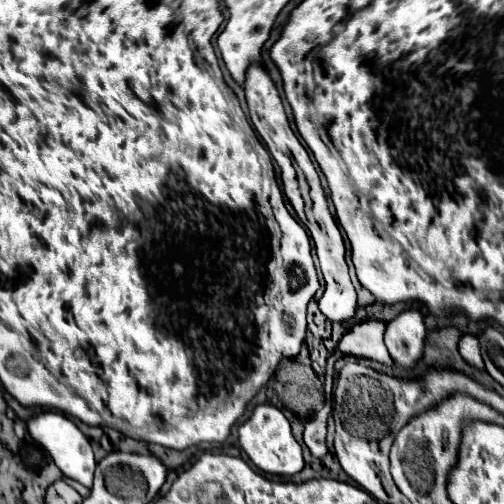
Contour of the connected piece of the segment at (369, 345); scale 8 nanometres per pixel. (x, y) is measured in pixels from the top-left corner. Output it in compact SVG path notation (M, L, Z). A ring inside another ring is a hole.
M368 319L360 325L356 325L354 329L350 329L342 337L336 353L328 359L328 373L334 373L334 363L342 355L366 357L366 359L380 361L382 365L390 367L394 361L384 347L384 329L386 329L386 325L382 321L376 321L376 319Z

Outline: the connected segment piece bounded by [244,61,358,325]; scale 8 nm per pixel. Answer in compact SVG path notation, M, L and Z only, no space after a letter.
M252 61L246 67L246 79L244 79L244 91L246 91L246 101L248 101L248 109L250 109L250 119L254 129L258 131L258 135L264 139L268 151L272 153L272 157L276 159L276 163L280 165L280 177L282 177L282 187L284 193L290 201L290 205L294 207L300 223L308 229L314 245L316 245L316 253L320 259L320 269L324 275L324 283L326 283L326 291L322 295L322 299L318 301L320 311L334 323L348 323L354 319L356 309L358 309L358 295L356 289L350 281L348 275L348 263L346 263L346 245L342 239L342 233L328 209L328 201L324 195L324 189L320 185L320 177L314 169L314 163L310 161L306 149L302 147L302 143L296 139L294 131L290 129L290 123L286 119L278 89L274 87L272 79L268 77L268 73L264 71L264 67L260 67L256 61Z

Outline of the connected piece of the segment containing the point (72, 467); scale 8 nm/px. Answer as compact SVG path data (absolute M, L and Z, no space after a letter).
M44 411L38 413L36 417L32 417L28 421L28 431L32 435L32 439L50 453L50 457L54 459L54 463L60 467L60 471L70 477L80 481L84 487L92 487L92 477L94 477L94 469L96 469L96 461L94 461L94 453L90 447L90 441L84 437L84 433L62 413L58 411Z

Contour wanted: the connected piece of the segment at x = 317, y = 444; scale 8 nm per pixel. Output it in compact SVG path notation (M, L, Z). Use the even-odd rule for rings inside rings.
M333 400L326 401L323 408L310 419L304 427L304 443L314 457L324 457L328 452L326 445L326 419L332 412Z

